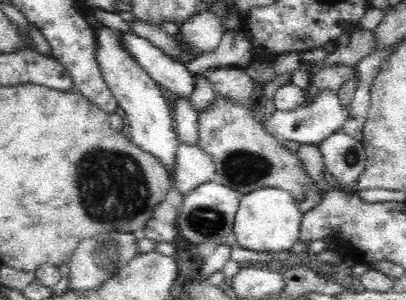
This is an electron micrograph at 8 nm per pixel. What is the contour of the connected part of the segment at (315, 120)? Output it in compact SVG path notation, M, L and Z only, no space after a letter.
M308 86L305 90L305 102L293 111L279 111L278 109L270 118L262 118L265 128L273 134L278 141L296 142L299 144L320 144L329 135L342 130L342 126L347 122L350 107L341 105L338 93L332 90L322 90L322 88L312 88Z

